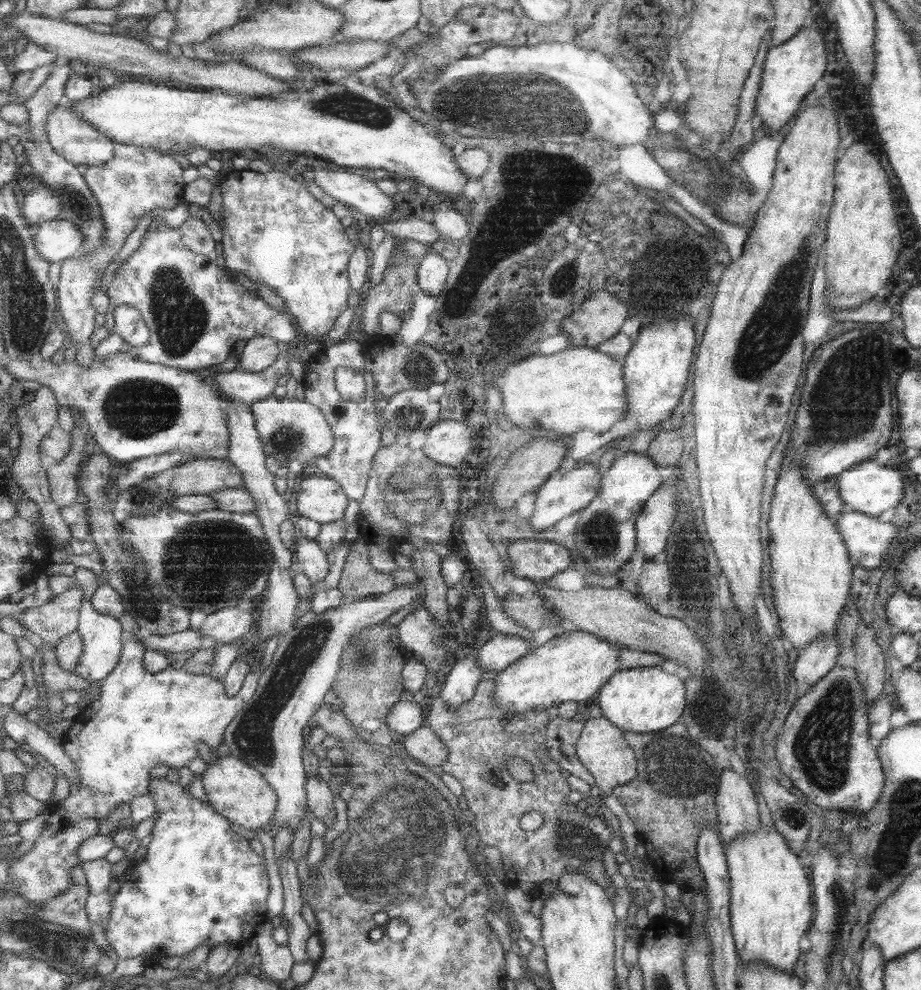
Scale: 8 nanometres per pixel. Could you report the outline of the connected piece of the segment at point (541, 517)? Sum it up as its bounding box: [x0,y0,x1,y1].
[528,458,601,532]

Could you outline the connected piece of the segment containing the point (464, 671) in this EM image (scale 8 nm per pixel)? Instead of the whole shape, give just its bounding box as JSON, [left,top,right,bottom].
[441,656,483,710]

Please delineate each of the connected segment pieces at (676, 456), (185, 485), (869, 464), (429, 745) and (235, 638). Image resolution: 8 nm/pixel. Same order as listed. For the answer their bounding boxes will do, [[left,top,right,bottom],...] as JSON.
[[644,430,684,467],[170,458,245,495],[837,459,904,517],[402,724,450,768],[200,607,254,646]]

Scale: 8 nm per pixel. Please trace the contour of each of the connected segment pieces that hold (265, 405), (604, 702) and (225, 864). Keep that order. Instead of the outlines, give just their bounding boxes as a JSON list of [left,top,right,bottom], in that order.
[[252,396,336,467],[595,666,685,731],[106,778,271,966]]

